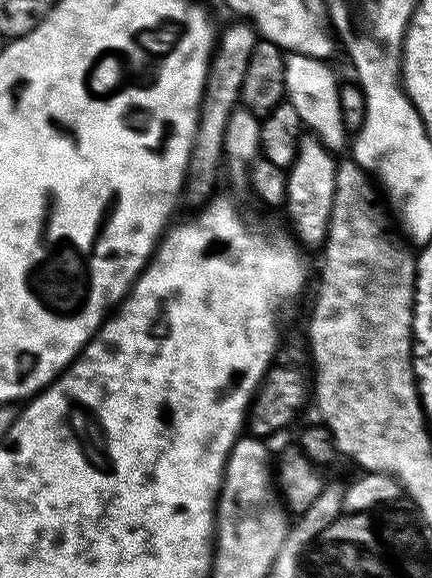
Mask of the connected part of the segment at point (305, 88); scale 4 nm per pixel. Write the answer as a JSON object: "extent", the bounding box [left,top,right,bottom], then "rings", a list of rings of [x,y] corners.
{"extent":[284,54,348,151],"rings":[[[286,54],[286,71],[284,80],[286,81],[285,97],[294,105],[296,112],[300,112],[300,120],[303,127],[327,151],[347,149],[348,131],[342,113],[340,112],[340,82],[334,79],[332,71],[326,67],[327,63],[321,58],[309,58],[303,54]]]}

